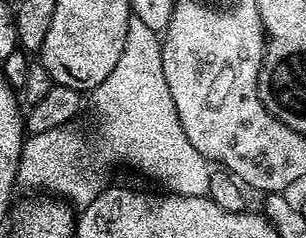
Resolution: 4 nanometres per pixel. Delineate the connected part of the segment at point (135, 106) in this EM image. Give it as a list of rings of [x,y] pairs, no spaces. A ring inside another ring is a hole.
[[[131,16],[126,27],[125,47],[121,58],[117,58],[117,66],[113,66],[109,78],[101,82],[90,93],[89,99],[95,103],[95,112],[99,115],[99,144],[90,140],[83,132],[78,132],[75,126],[66,126],[47,130],[45,133],[28,135],[23,141],[21,158],[17,166],[17,181],[27,188],[35,188],[40,193],[54,194],[80,209],[89,206],[93,198],[103,191],[108,183],[103,171],[110,164],[128,164],[136,168],[143,176],[164,184],[168,193],[197,198],[206,196],[209,190],[209,178],[213,171],[212,165],[197,150],[193,150],[193,142],[185,138],[185,130],[181,130],[181,122],[177,118],[177,106],[173,106],[173,94],[169,94],[169,82],[165,82],[165,70],[161,62],[162,41],[160,35],[146,26],[141,18]]]

